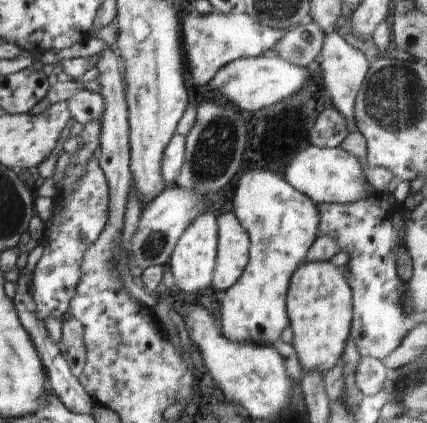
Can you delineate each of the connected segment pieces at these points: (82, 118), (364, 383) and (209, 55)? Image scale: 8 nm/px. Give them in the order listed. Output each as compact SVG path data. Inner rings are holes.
M85 88L80 92L76 90L76 94L72 94L66 100L66 104L71 118L84 125L94 120L101 122L104 106L106 106L104 97L100 93L91 92Z
M361 356L354 372L354 380L363 396L376 394L384 387L389 369L373 356Z
M216 11L208 14L190 13L180 22L185 68L189 71L188 82L192 82L196 88L206 86L220 68L239 58L259 57L274 47L286 32L287 30L262 26L256 18L246 13L220 14Z

